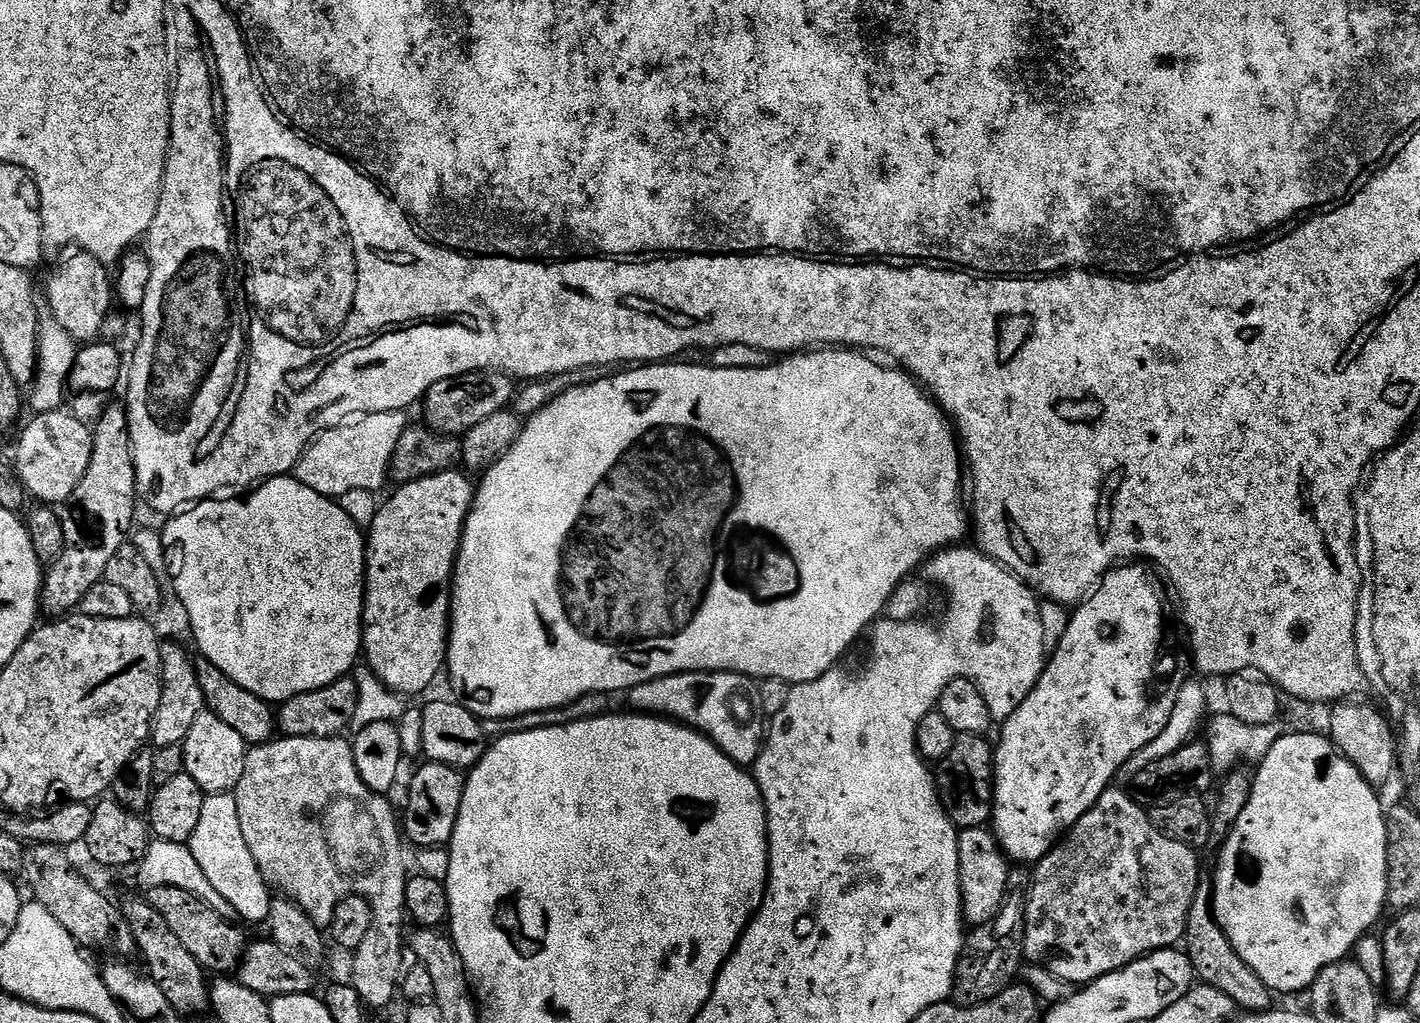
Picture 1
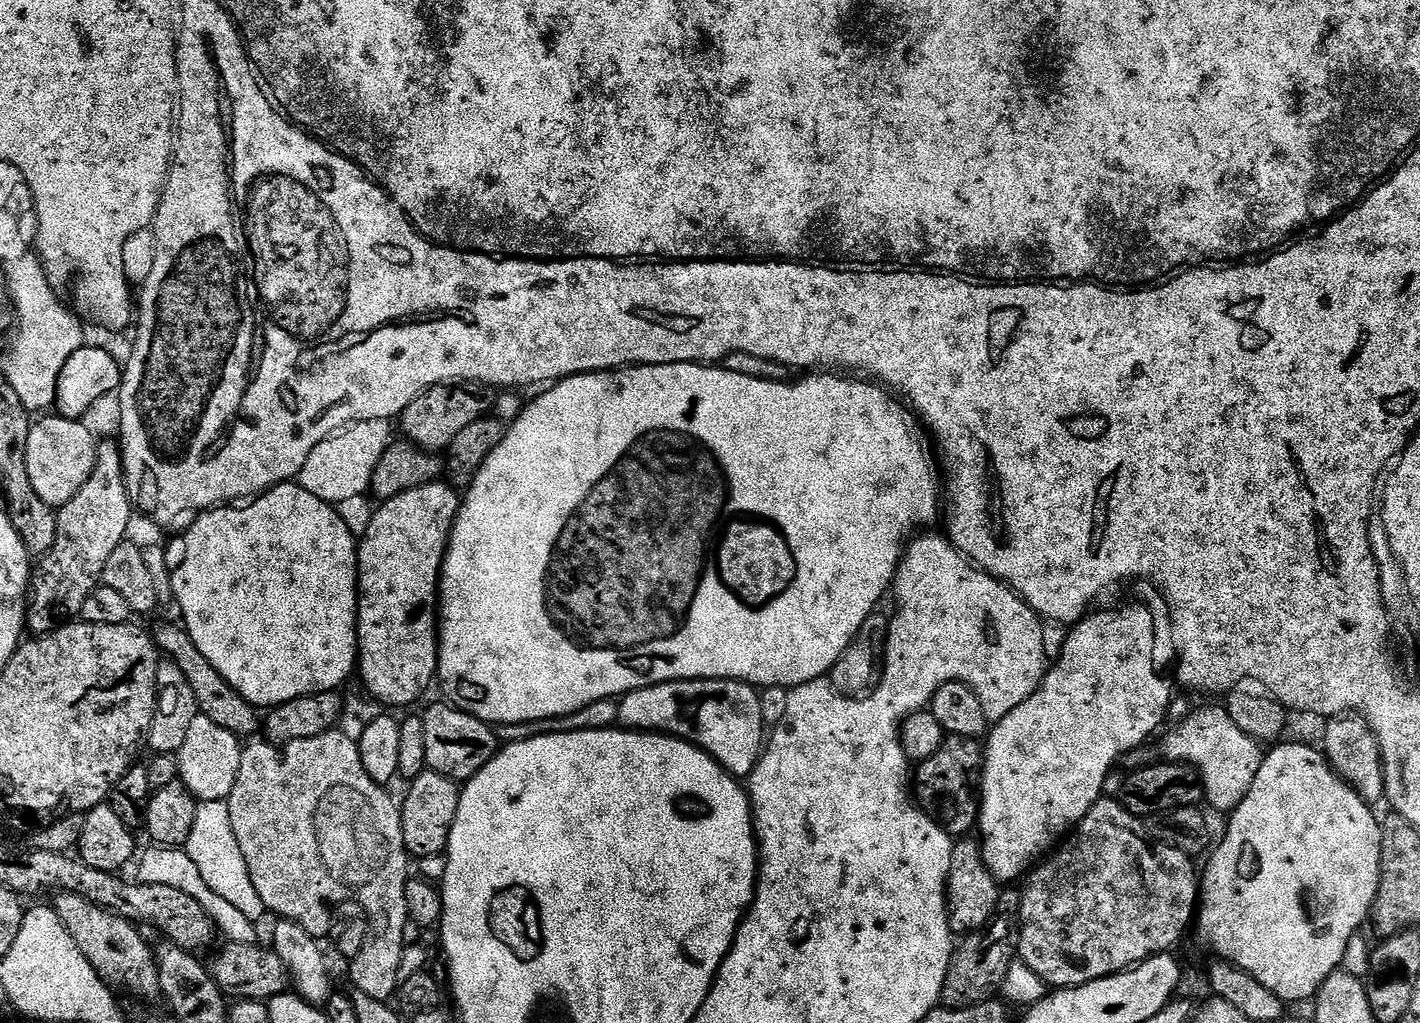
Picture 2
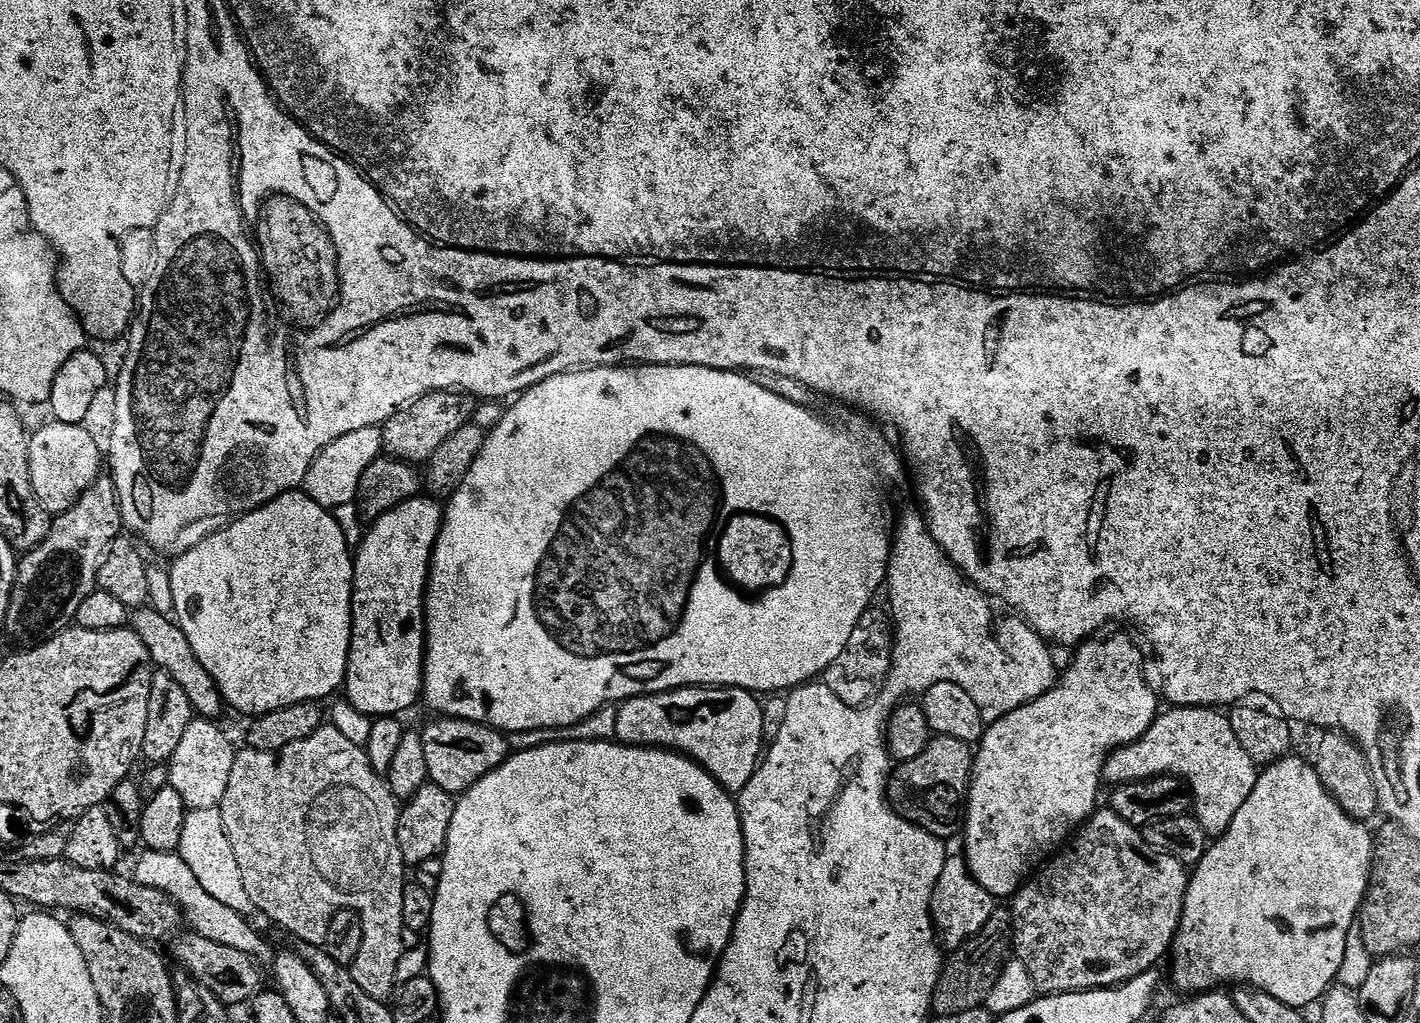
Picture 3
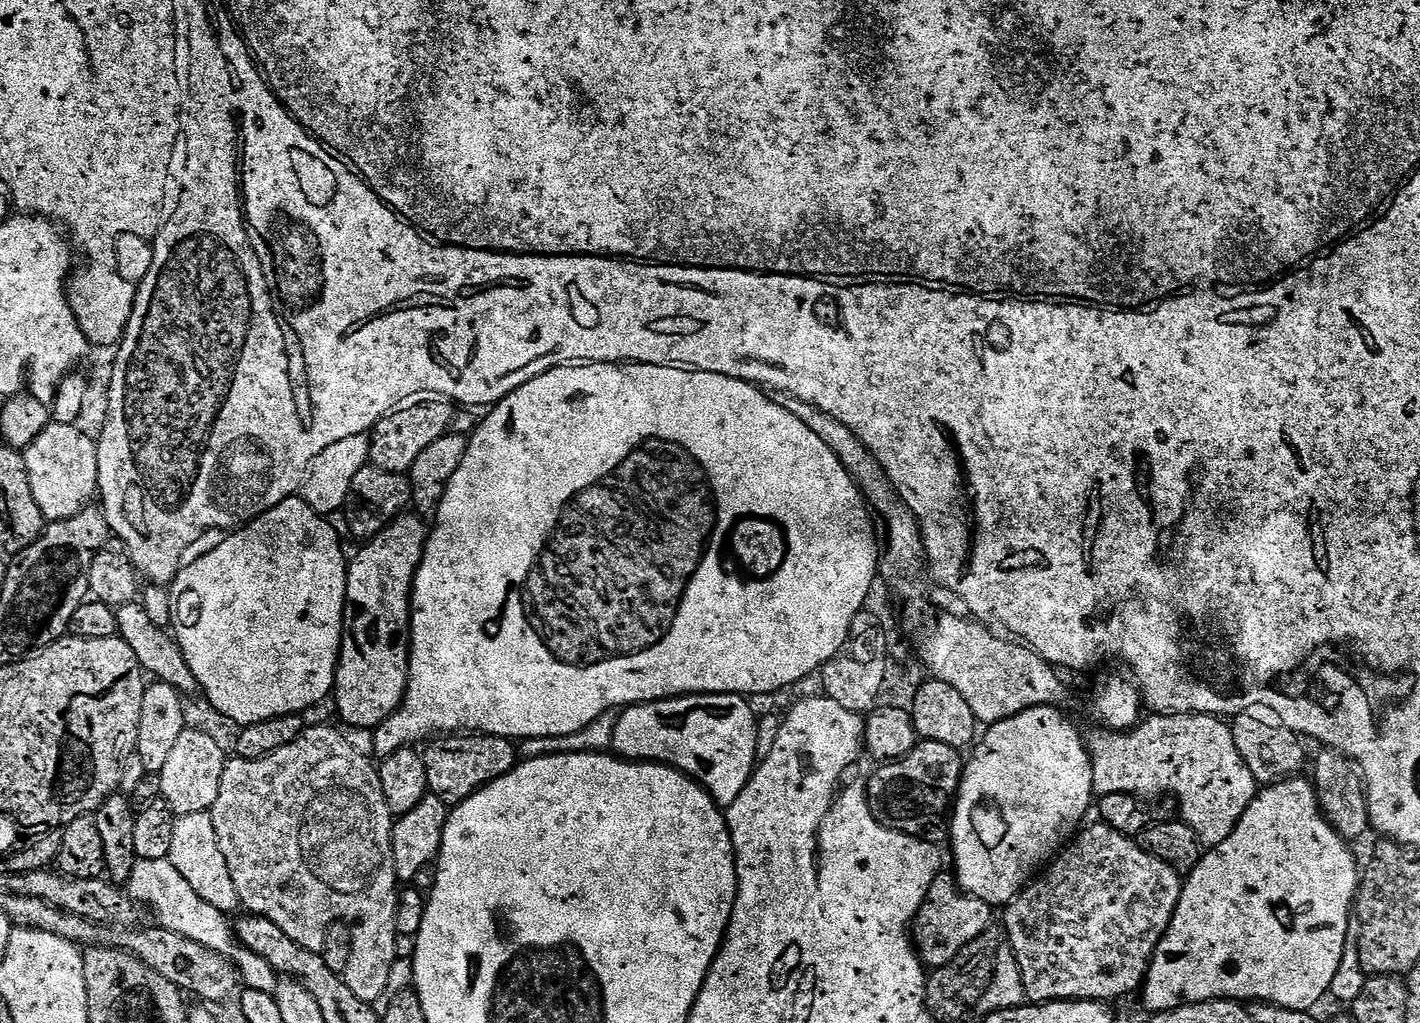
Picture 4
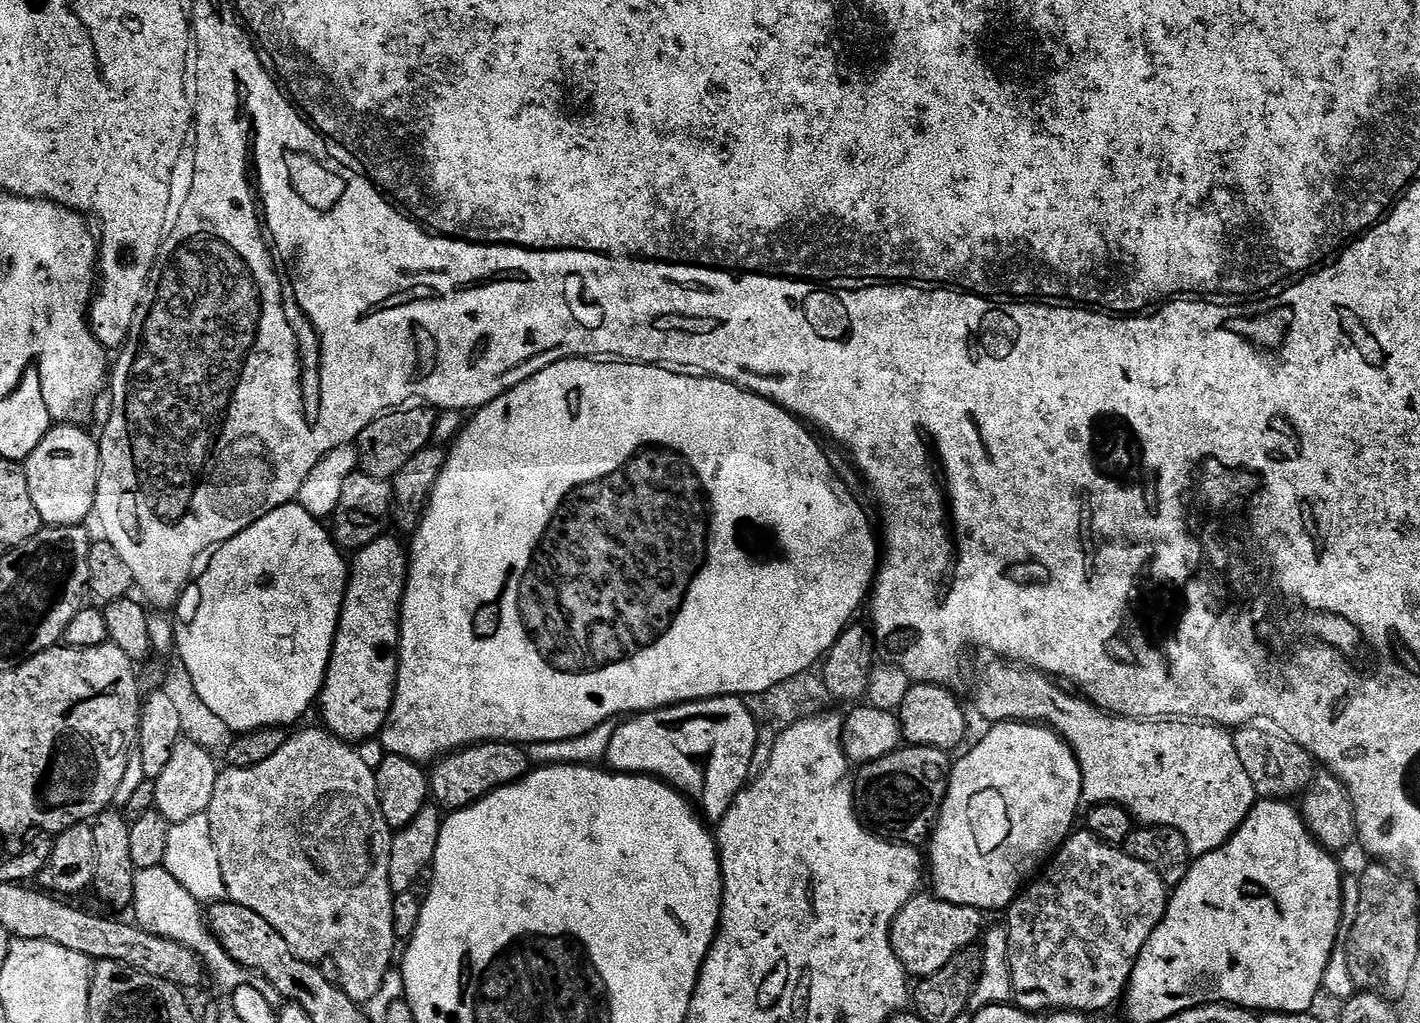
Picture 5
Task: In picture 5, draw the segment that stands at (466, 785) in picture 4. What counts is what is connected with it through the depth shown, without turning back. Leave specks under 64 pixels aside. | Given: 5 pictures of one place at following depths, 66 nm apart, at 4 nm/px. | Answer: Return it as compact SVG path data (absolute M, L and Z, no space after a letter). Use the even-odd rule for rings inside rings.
M486 740L483 744L470 744L467 748L453 751L443 757L433 768L436 769L431 769L430 772L431 799L445 813L451 814L468 808L475 800L481 800L483 796L488 796L499 788L505 788L507 784L517 784L520 779L528 775L530 761L527 751L519 744L508 744L504 740Z

